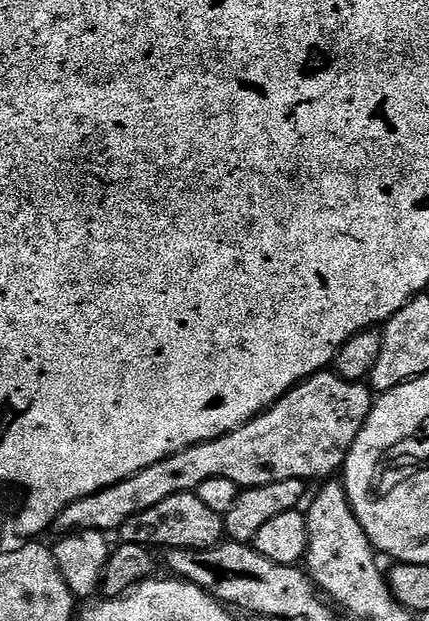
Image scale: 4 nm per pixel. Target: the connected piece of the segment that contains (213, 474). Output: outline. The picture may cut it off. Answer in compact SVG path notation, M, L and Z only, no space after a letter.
M332 370L316 372L309 380L297 384L278 403L260 413L249 424L243 424L238 430L219 436L217 440L208 440L205 444L196 444L182 450L114 486L98 490L66 506L66 510L62 510L62 514L58 514L58 518L52 523L51 531L56 532L57 537L82 530L115 533L127 520L134 518L134 514L142 514L142 510L150 510L150 506L158 506L158 502L166 502L166 498L174 494L195 492L198 486L202 486L202 482L206 482L206 478L230 478L230 482L234 482L242 490L247 490L287 480L320 482L325 478L335 477L343 469L348 452L354 446L354 438L358 438L373 403L374 392L367 383L343 380Z

